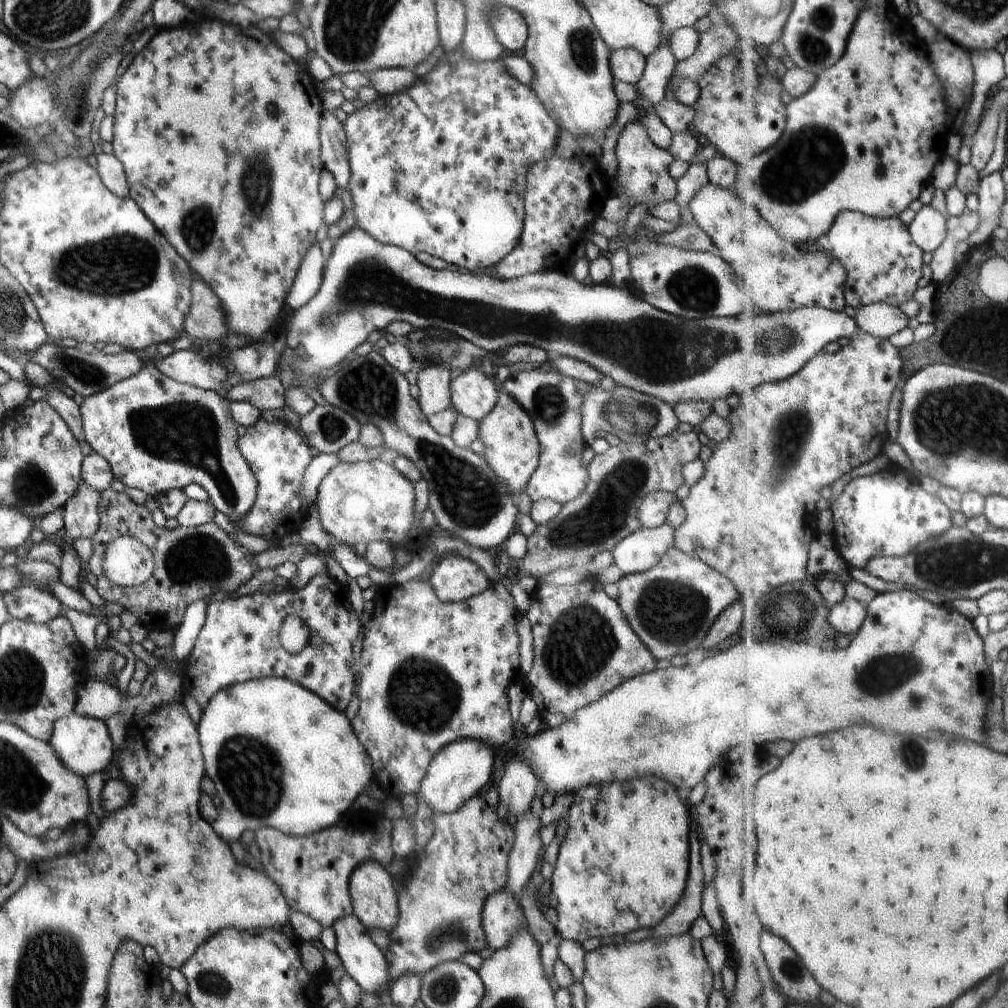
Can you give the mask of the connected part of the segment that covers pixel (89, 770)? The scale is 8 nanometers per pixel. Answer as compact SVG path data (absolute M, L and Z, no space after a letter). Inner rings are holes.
M76 713L59 718L55 722L48 744L55 751L60 762L69 771L81 777L87 777L94 772L104 772L111 768L110 762L114 758L114 746L105 721Z

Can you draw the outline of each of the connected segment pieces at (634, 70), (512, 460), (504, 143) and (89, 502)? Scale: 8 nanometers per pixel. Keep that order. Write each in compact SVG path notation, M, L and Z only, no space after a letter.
M614 49L609 52L609 63L616 80L636 84L644 74L646 56L634 49Z
M501 386L494 408L479 424L478 440L483 444L482 456L488 466L497 474L511 496L522 492L539 461L539 440L534 430L531 416L513 398L510 398Z
M459 50L446 51L438 64L406 90L390 96L382 96L374 102L364 105L362 109L347 115L343 122L347 142L348 160L351 168L349 180L350 192L354 206L350 210L355 214L356 226L365 230L371 237L384 244L396 245L414 256L425 252L430 256L442 258L448 264L470 271L478 268L492 268L507 254L510 254L520 242L525 219L524 191L527 183L528 169L538 161L549 159L555 154L559 126L547 113L543 102L529 86L518 82L509 75L501 57L495 61L470 61Z
M80 481L76 492L68 498L63 509L64 528L69 539L92 538L99 527L99 502L101 491Z

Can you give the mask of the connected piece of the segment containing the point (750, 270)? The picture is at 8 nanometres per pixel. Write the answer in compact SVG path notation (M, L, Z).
M706 183L689 202L689 209L695 223L715 242L718 255L736 271L739 280L746 280L746 288L756 286L758 312L762 308L768 314L778 314L804 307L846 310L847 266L827 252L808 251L790 242L764 218L754 201L747 204L733 191Z

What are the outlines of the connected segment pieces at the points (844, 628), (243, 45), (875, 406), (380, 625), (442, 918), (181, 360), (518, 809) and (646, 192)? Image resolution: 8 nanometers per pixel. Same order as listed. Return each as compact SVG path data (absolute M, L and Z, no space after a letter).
M847 596L831 609L832 624L842 635L855 636L864 626L868 613L868 606Z
M200 17L200 19L196 21L185 22L184 26L179 26L178 28L158 29L156 34L149 40L149 43L137 53L124 74L118 78L117 87L116 109L113 114L114 135L111 145L113 146L113 154L116 155L116 158L122 163L130 191L130 198L140 207L140 210L146 215L146 218L152 222L154 228L166 238L168 244L186 260L195 276L202 279L216 293L216 296L220 299L221 305L225 310L225 317L227 318L230 331L244 334L247 340L251 340L250 344L260 340L266 332L272 330L274 327L278 327L277 318L280 314L280 310L282 310L282 308L284 308L284 310L286 309L282 304L284 304L285 296L288 294L290 286L292 286L292 280L294 280L294 276L296 276L297 268L300 266L308 247L316 241L316 231L320 228L320 224L322 224L324 220L325 200L321 197L319 191L319 176L323 169L323 164L320 160L321 144L319 139L319 120L323 111L323 104L321 101L322 92L316 88L315 79L308 74L308 71L304 69L300 63L294 61L287 52L284 52L274 40L268 40L268 38L266 38L264 34L260 34L256 28L252 30L252 28L242 28L230 23L226 24L217 19Z
M862 330L854 337L849 345L841 347L837 353L827 354L826 352L822 352L817 354L805 366L804 370L795 374L794 377L785 381L776 382L776 394L774 394L774 390L768 390L766 388L766 392L768 392L766 398L768 400L760 400L758 406L756 406L755 392L752 396L740 394L740 401L746 398L746 406L734 408L729 403L723 408L724 414L733 426L732 432L726 440L712 445L712 457L708 462L703 464L703 477L689 488L690 492L688 496L680 501L680 504L685 508L685 519L684 524L681 524L673 534L673 546L692 558L700 559L709 567L716 570L717 573L725 576L736 587L740 596L747 601L751 601L752 599L757 601L759 598L776 590L776 588L792 584L793 582L808 580L811 544L818 538L822 530L821 511L816 506L818 500L822 498L820 492L822 492L824 486L828 486L828 484L832 486L844 474L852 472L860 464L866 464L866 462L874 460L882 452L884 442L890 440L890 434L888 434L888 412L890 412L890 404L892 404L894 392L904 384L902 382L902 372L904 372L904 360L902 360L900 349L896 348L889 339L883 339Z
M412 579L400 586L380 586L374 598L375 608L371 613L370 630L363 640L361 661L357 664L356 674L358 678L358 696L360 705L358 713L351 721L351 725L360 741L371 758L374 782L384 790L390 798L402 799L406 794L417 794L420 783L427 773L432 757L446 745L458 739L476 739L484 741L490 747L504 746L512 740L513 720L509 711L509 698L506 694L510 682L521 678L519 644L516 621L519 612L515 607L512 594L507 589L508 584L492 583L484 592L476 596L464 599L457 603L443 603L430 586L428 581Z
M478 794L469 798L456 812L450 814L444 814L434 811L433 821L435 824L434 834L432 838L424 846L424 850L418 851L417 853L410 852L406 856L406 864L403 870L398 874L398 880L401 885L398 886L398 880L394 880L393 883L396 886L398 905L399 905L399 920L398 925L392 927L389 932L390 945L388 950L383 952L388 965L389 982L396 982L401 976L404 975L424 975L434 967L441 965L448 961L460 961L462 960L466 952L478 953L482 948L488 946L485 932L482 928L482 909L485 905L485 900L491 894L497 893L507 885L508 871L507 871L507 860L510 851L513 847L515 839L515 830L508 824L507 821L503 821L498 817L498 813L492 809L485 801L484 794Z
M192 350L174 351L164 356L155 366L162 374L176 382L200 387L216 394L223 394L222 382L231 374L231 368L218 362L205 360Z
M509 761L505 764L504 776L497 782L499 800L517 818L531 810L539 778L522 761Z
M644 103L638 105L640 113L633 121L626 124L617 140L615 154L619 162L619 167L615 178L620 176L618 182L622 182L622 191L618 196L622 196L623 194L624 196L628 196L630 206L646 204L648 210L650 210L658 203L675 199L677 184L668 174L668 166L673 162L674 158L667 150L662 150L654 146L640 118L642 110L647 108L647 105Z

